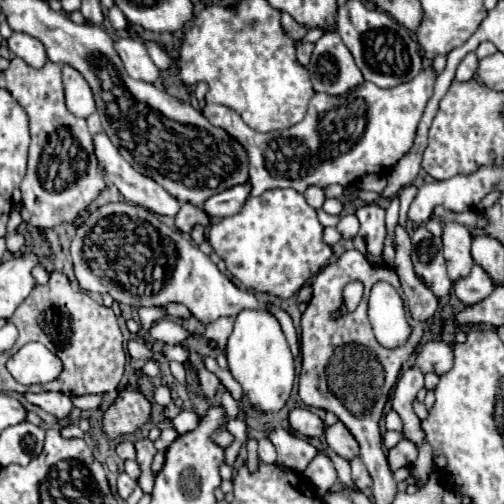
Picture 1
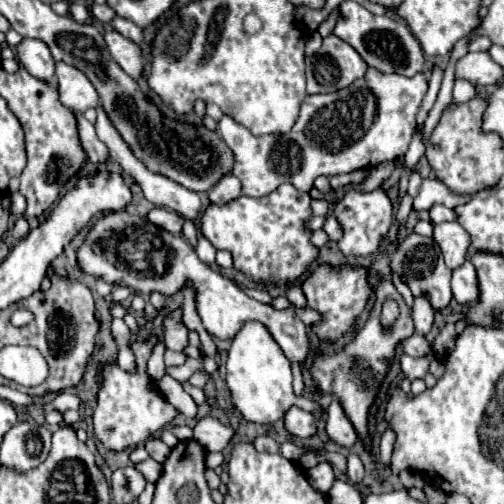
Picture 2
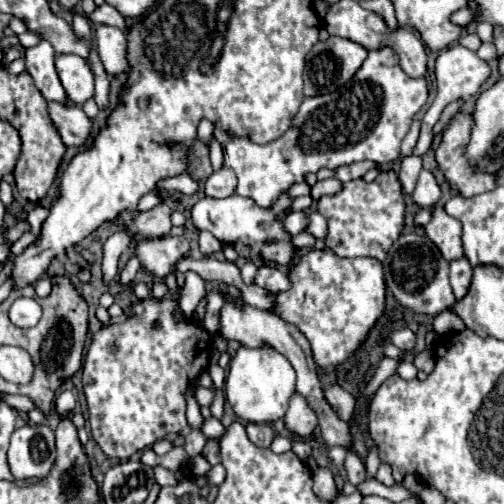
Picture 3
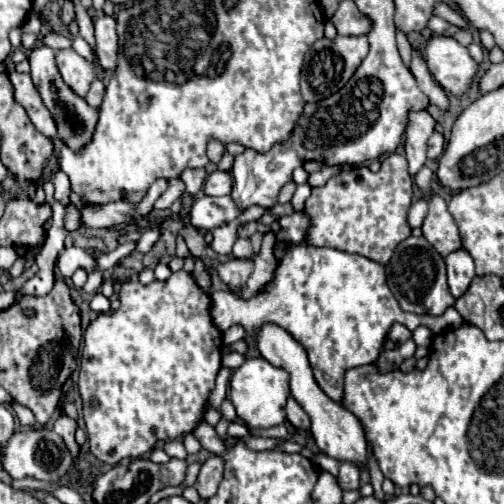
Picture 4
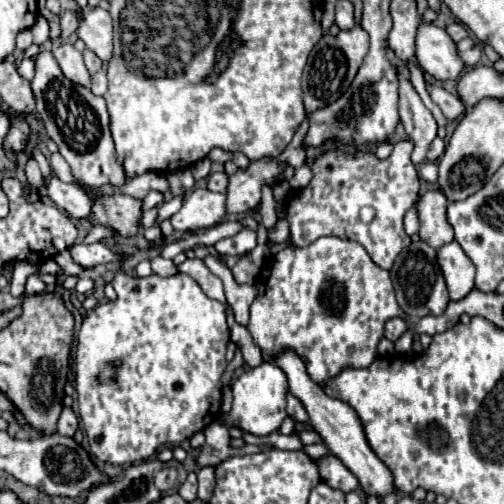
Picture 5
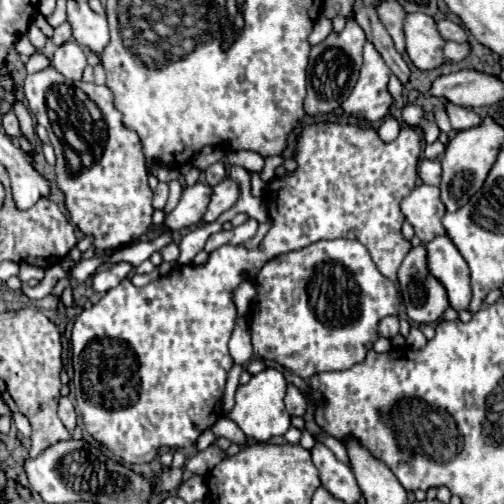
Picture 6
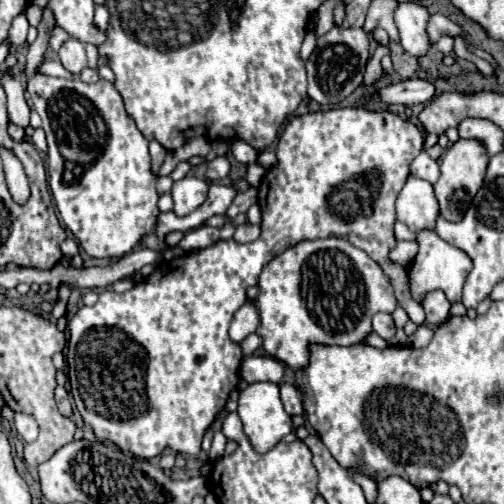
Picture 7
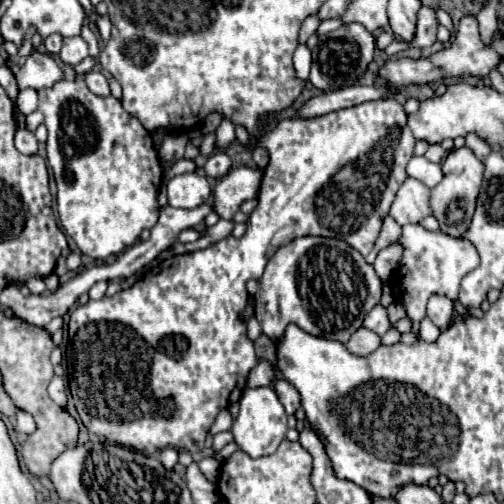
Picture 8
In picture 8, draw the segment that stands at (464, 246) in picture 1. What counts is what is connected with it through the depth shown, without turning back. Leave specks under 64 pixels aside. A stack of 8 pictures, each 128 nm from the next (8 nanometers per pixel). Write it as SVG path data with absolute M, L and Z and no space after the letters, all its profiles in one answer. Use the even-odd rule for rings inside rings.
M408 178L398 190L396 200L390 208L390 216L400 224L420 224L432 214L430 208L430 188L416 178Z

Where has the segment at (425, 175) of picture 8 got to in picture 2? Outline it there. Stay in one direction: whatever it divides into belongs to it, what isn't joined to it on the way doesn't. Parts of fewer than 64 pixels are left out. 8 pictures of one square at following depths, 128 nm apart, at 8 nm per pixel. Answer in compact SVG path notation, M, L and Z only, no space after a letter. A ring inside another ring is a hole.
M426 178L426 180L422 180L422 188L420 188L418 196L414 198L414 210L426 212L434 204L444 204L448 208L456 208L470 200L472 200L472 194L456 194L444 182L440 182L436 178Z

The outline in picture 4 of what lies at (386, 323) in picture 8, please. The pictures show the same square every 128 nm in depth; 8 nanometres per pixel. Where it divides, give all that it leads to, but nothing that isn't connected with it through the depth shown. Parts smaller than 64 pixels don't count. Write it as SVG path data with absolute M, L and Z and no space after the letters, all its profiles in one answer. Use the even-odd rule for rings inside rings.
M392 324L390 332L388 332L388 338L390 338L392 342L396 342L396 344L406 342L410 336L412 336L412 332L410 332L406 326L402 326L402 324Z

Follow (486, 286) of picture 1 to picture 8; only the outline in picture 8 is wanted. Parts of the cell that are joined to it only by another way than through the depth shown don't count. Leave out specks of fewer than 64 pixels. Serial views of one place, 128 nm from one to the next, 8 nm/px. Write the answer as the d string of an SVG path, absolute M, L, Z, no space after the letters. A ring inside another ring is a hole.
M420 224L404 226L400 244L404 246L404 256L398 272L398 300L404 304L406 314L412 320L412 330L418 330L420 320L426 316L428 298L432 294L458 298L460 280L480 264L480 258L468 240L452 238L444 232L430 232Z

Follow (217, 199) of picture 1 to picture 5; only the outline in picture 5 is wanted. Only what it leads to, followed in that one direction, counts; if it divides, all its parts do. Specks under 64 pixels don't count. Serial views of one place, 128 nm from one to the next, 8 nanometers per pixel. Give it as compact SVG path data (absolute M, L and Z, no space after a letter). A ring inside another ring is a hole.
M214 172L214 174L210 174L206 188L212 190L212 192L222 192L224 194L226 188L228 188L228 176L226 176L226 172Z

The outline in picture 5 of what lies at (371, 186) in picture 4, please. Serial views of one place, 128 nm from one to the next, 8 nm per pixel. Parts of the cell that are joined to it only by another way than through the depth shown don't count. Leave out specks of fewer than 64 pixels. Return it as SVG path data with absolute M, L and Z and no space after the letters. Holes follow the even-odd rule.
M402 140L394 144L392 154L386 160L378 160L374 154L358 152L356 156L348 156L342 152L328 152L322 154L314 166L314 178L310 184L298 192L292 194L292 198L286 202L286 220L290 222L290 242L294 246L308 246L316 242L322 236L336 236L342 240L352 240L358 242L366 248L370 258L384 270L392 268L394 258L400 254L402 248L410 244L410 236L404 232L402 218L406 210L418 200L418 188L420 180L416 174L416 168L410 160L412 154L412 142Z

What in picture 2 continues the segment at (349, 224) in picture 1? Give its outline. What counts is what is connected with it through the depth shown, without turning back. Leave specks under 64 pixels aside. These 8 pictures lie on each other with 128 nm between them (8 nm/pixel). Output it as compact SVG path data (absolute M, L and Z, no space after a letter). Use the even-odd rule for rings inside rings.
M330 210L328 214L326 214L326 224L324 224L324 230L328 232L328 236L330 236L330 240L334 240L334 242L338 242L340 238L342 238L342 228L340 228L340 224L338 224L338 220L336 220L336 216L334 216L334 212Z

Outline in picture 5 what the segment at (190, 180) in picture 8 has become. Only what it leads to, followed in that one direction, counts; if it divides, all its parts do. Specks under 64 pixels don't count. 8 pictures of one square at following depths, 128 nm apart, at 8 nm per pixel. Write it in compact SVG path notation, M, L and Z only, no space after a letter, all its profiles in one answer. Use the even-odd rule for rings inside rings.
M194 188L184 196L182 208L170 218L174 230L188 232L198 228L212 228L226 216L226 196L206 188Z

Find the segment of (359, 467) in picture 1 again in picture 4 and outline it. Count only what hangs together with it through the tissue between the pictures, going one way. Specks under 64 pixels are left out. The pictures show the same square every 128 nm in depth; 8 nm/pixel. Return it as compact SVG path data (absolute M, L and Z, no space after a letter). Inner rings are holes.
M342 462L340 464L340 474L338 474L338 484L340 484L342 490L360 488L360 468L352 462Z

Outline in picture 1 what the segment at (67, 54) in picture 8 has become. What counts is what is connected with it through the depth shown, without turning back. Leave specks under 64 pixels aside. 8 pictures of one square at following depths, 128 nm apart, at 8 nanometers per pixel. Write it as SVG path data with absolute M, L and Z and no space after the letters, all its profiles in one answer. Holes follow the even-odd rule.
M64 66L62 76L64 76L68 110L78 118L88 118L90 114L94 114L96 104L92 98L92 90L90 90L88 82L82 78L82 74L78 70L74 70L72 66Z

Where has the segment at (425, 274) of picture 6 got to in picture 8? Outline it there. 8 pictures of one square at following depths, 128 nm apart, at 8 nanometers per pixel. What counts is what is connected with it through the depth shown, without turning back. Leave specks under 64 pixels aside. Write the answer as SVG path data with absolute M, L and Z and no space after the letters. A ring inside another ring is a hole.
M434 294L434 296L428 300L428 318L430 318L440 330L448 328L448 324L450 324L452 318L454 318L452 300L446 298L446 296Z

